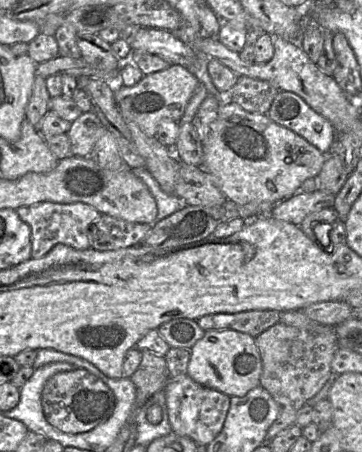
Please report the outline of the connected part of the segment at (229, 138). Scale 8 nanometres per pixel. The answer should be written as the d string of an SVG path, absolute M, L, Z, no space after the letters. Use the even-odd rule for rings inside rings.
M234 102L219 106L217 120L202 146L202 167L216 180L227 199L239 205L262 202L275 205L292 197L306 179L317 178L328 156L292 130L272 121L267 114L248 112Z

